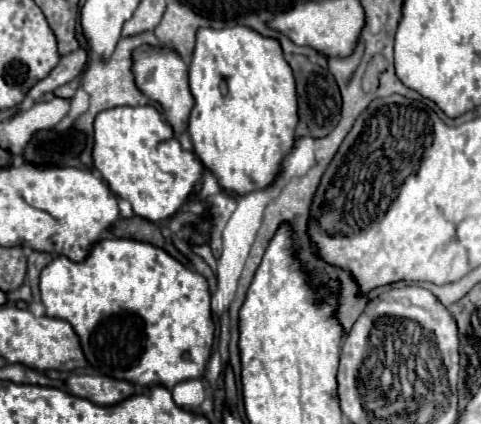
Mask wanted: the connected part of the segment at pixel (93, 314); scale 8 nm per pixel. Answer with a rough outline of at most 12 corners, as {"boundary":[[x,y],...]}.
{"boundary":[[102,239],[40,273],[90,367],[168,389],[206,375],[208,281]]}

